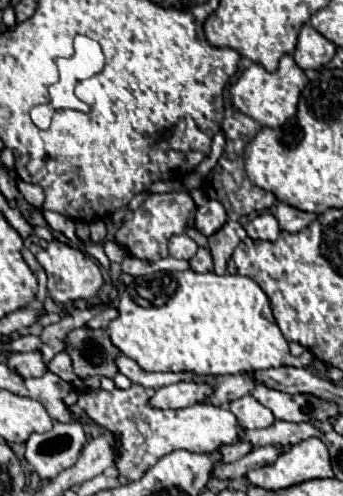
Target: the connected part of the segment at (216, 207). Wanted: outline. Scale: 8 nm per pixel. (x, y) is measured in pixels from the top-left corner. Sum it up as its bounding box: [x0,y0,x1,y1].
[195,200,227,238]

